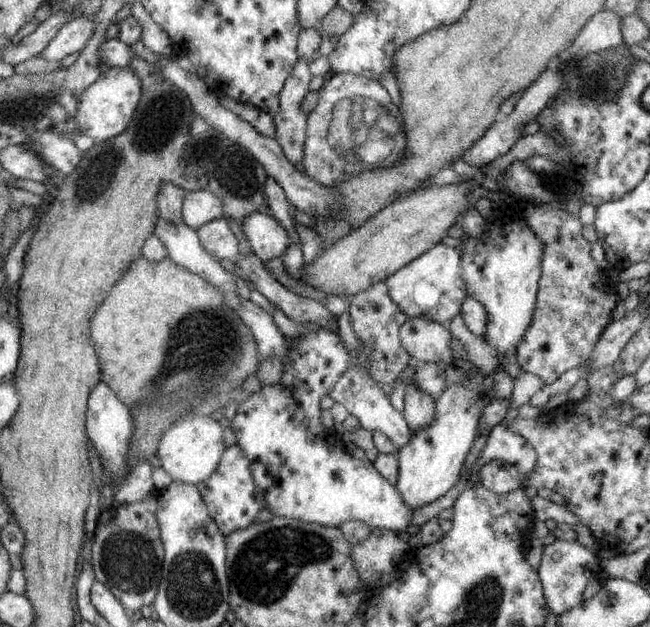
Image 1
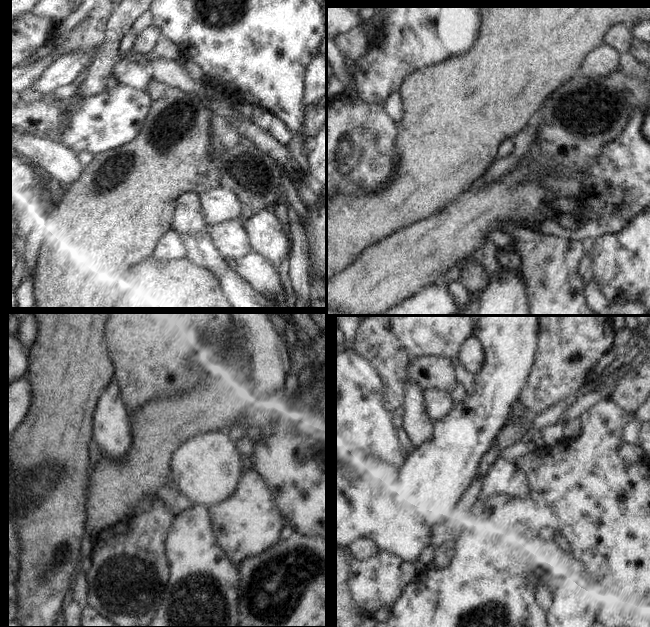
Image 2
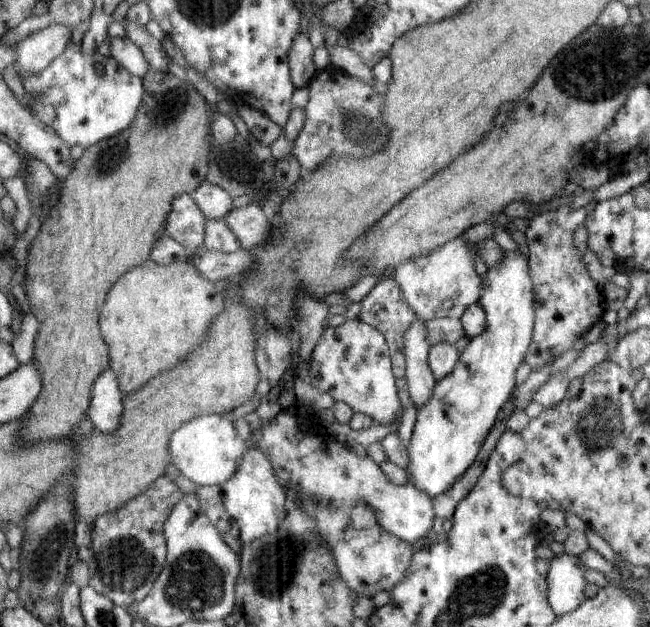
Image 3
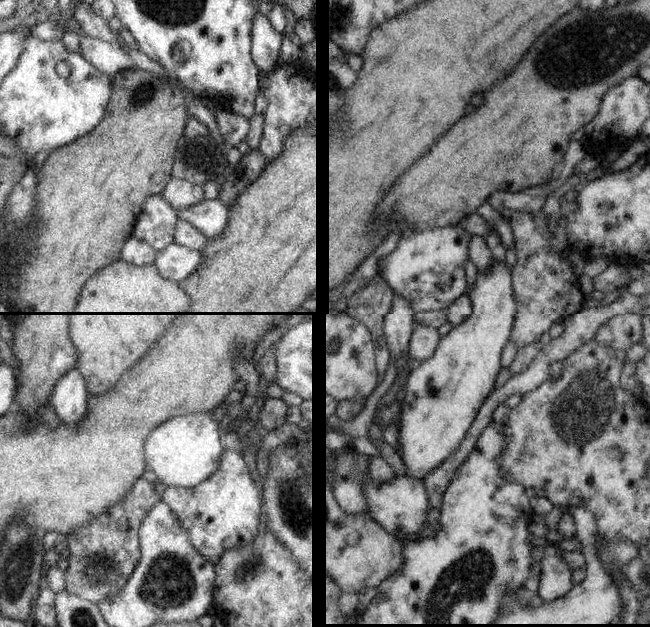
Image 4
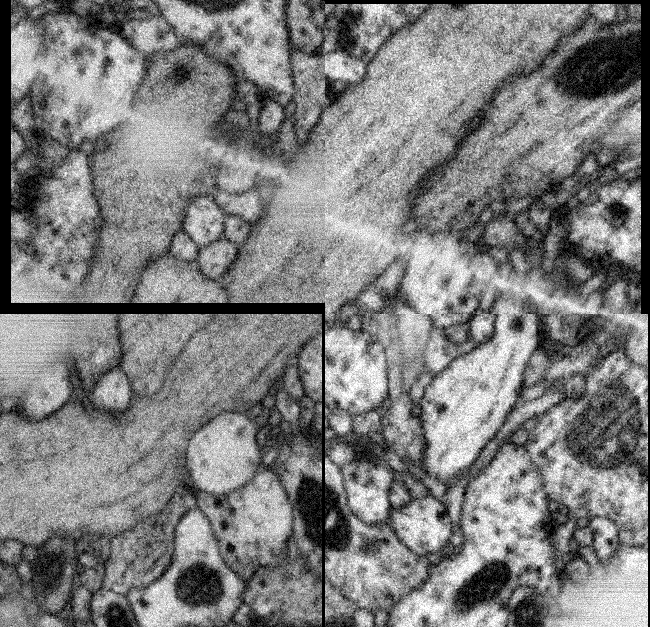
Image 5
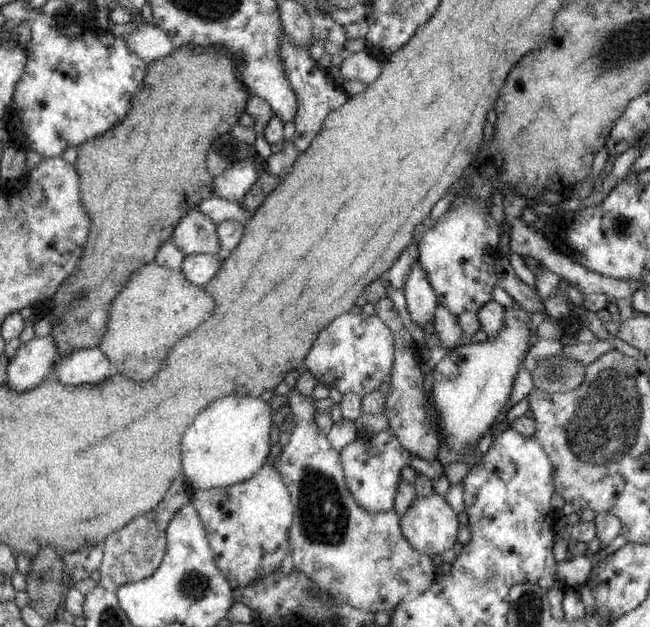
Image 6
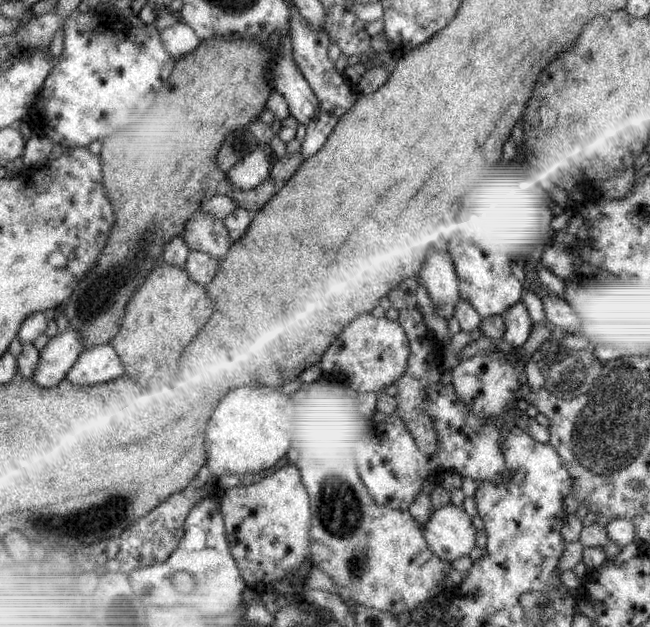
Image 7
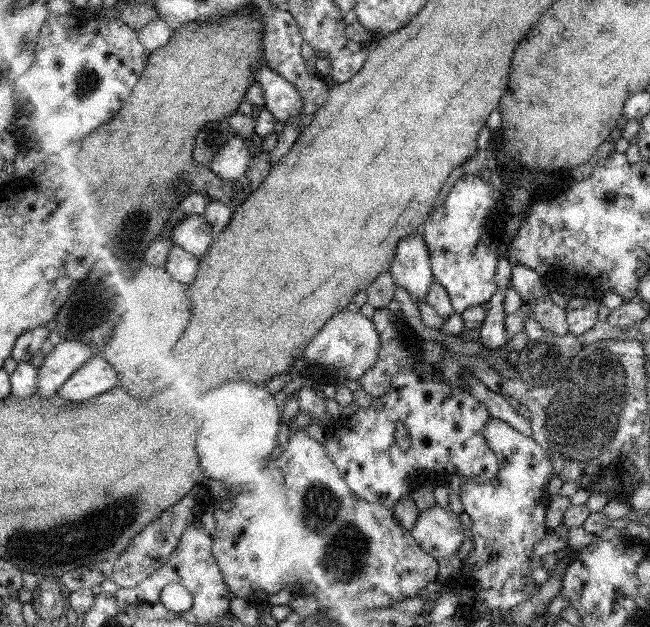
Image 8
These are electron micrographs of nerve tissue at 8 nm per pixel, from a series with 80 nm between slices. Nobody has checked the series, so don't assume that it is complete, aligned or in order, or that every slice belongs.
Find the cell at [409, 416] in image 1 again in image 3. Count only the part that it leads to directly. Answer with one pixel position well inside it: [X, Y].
[419, 380]

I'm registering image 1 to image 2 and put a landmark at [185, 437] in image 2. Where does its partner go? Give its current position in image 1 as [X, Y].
[176, 420]

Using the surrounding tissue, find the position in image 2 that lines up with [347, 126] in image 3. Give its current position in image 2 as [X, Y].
[349, 154]

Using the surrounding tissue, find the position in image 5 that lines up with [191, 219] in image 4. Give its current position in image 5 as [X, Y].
[237, 214]

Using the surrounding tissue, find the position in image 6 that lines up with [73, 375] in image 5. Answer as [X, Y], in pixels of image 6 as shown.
[47, 358]

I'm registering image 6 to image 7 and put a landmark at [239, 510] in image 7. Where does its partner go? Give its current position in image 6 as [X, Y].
[222, 520]

